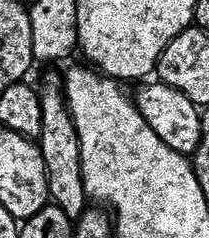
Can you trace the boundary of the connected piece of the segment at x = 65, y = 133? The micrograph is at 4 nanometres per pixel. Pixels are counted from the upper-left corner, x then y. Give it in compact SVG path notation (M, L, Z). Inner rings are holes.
M49 71L43 83L38 83L37 89L41 100L41 132L37 145L45 160L47 197L54 206L61 208L61 212L65 212L65 216L74 220L88 209L89 199L81 176L81 148L77 144L77 128L73 128L71 114L67 111L67 98L63 94L60 71Z

